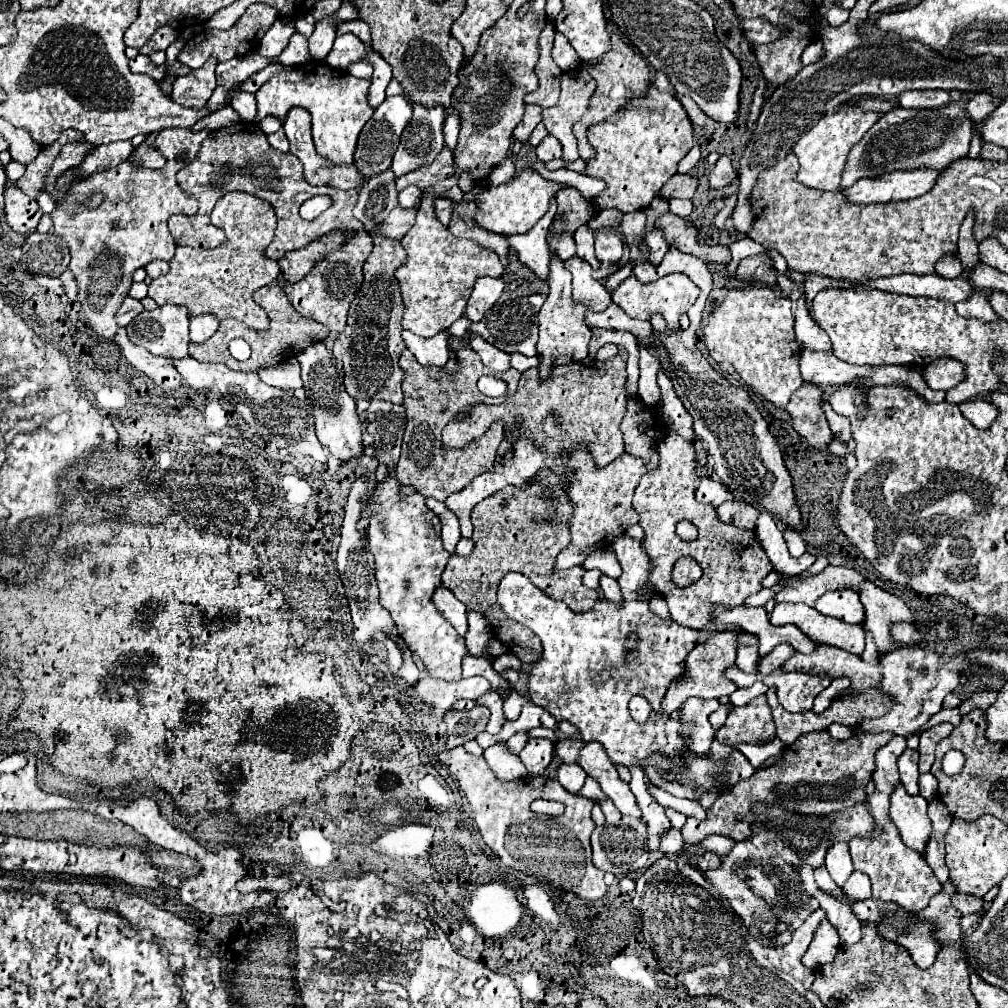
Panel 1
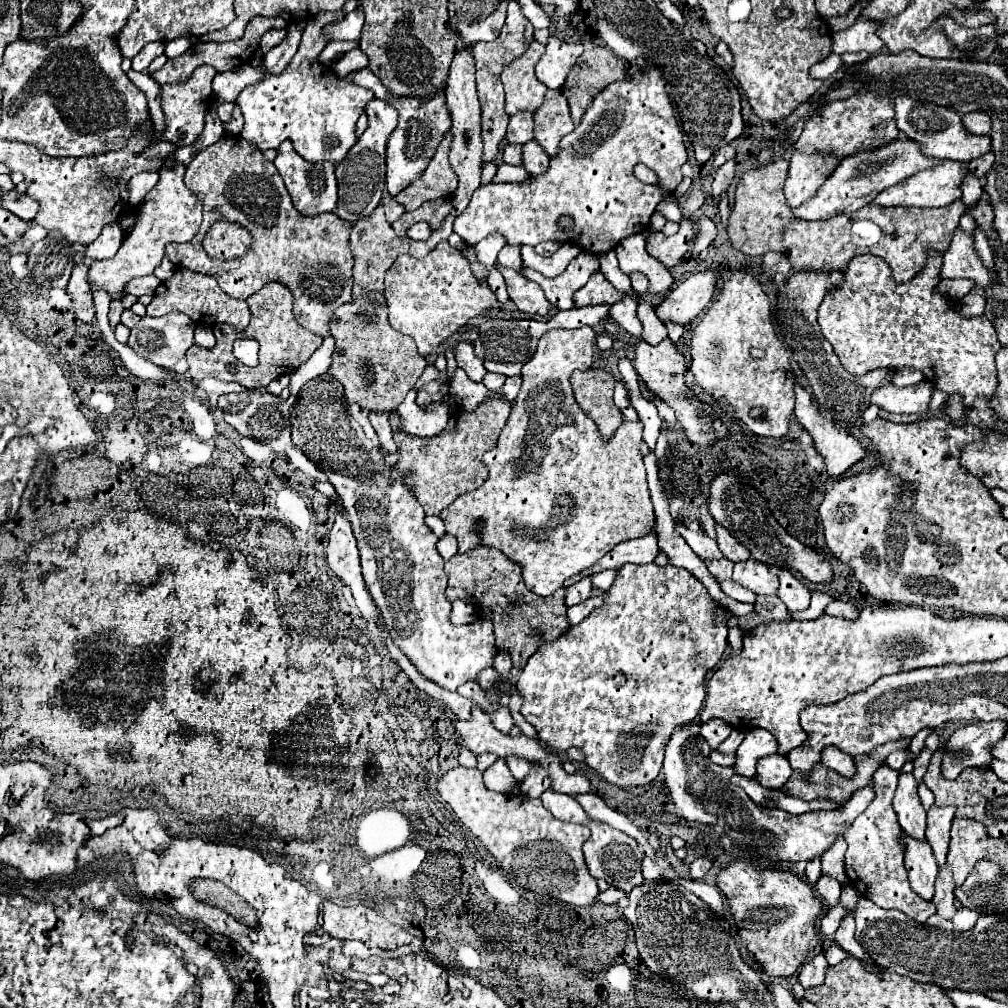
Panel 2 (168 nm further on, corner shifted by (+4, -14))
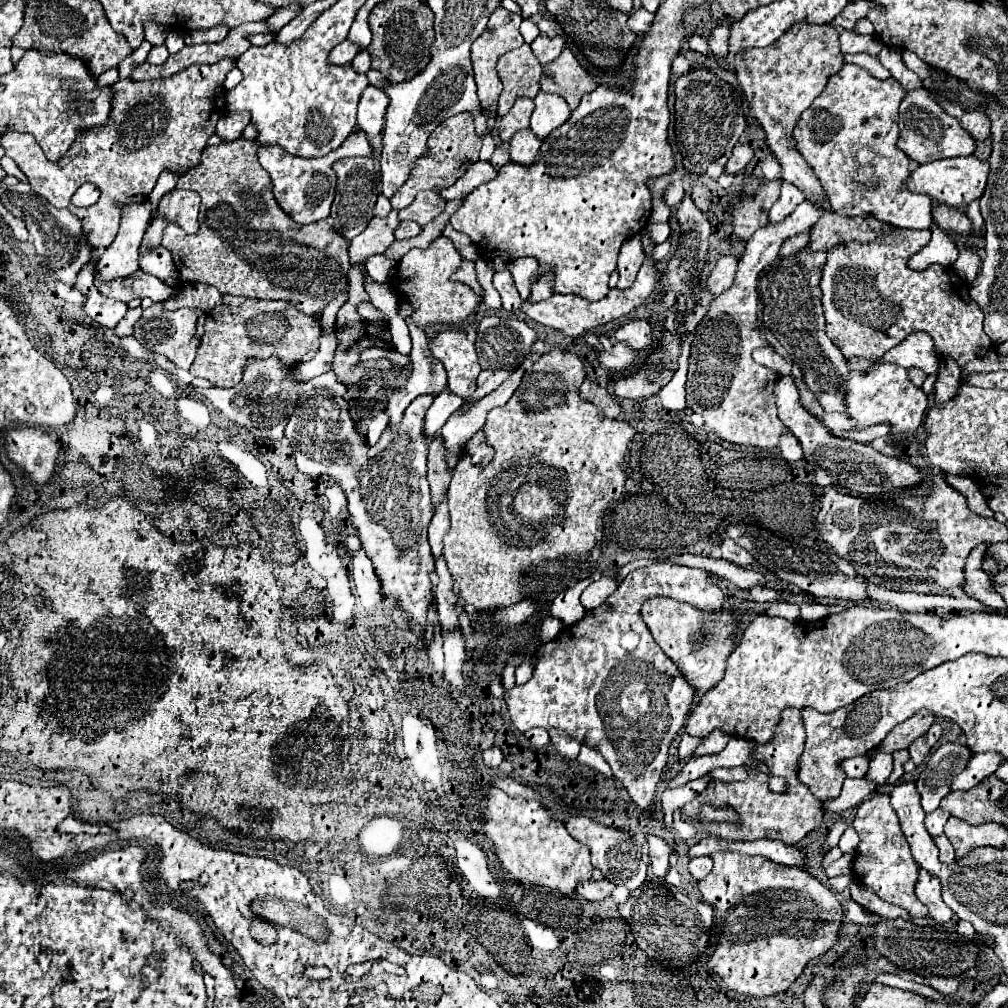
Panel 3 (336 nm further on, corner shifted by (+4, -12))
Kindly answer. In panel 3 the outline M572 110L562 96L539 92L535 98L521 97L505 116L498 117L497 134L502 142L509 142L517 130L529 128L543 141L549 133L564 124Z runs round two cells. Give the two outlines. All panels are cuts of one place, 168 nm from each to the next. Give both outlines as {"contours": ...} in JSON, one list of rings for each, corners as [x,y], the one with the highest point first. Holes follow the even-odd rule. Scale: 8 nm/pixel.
{"contours":[[[[539,92],[532,100],[535,109],[531,113],[529,129],[543,141],[553,129],[569,119],[572,110],[562,96],[555,93]]],[[[521,97],[515,100],[513,107],[506,112],[505,116],[498,117],[496,128],[502,142],[509,142],[517,130],[529,128],[534,109],[535,103],[531,98]]]]}

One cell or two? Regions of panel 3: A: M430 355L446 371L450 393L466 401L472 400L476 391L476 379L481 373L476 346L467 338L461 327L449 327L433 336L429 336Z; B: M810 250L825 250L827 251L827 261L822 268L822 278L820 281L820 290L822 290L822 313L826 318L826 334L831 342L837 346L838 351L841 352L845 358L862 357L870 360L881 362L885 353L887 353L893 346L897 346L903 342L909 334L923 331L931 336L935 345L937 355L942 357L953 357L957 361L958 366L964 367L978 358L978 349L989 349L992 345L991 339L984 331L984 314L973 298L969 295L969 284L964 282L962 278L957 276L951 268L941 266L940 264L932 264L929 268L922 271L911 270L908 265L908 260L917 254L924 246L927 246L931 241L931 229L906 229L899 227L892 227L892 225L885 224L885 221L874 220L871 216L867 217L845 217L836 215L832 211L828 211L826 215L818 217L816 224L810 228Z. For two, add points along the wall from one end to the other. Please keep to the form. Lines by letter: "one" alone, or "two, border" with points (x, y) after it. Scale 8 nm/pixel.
A: one
B: two, border (892, 228), (869, 242), (861, 243), (851, 240), (834, 245), (827, 251)

